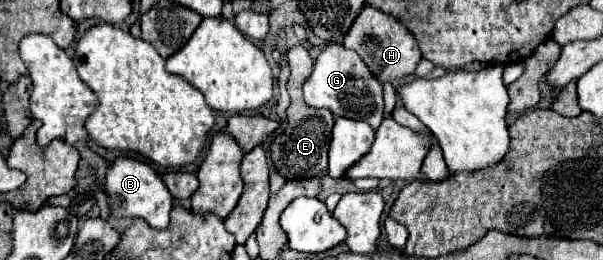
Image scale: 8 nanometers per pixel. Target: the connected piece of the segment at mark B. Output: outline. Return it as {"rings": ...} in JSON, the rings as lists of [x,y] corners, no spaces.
{"rings":[[[117,158],[107,170],[105,188],[109,194],[111,216],[115,216],[115,218],[143,218],[143,220],[147,220],[147,224],[151,228],[157,228],[157,230],[167,228],[169,214],[173,208],[173,196],[149,164],[133,160],[133,158]]]}

